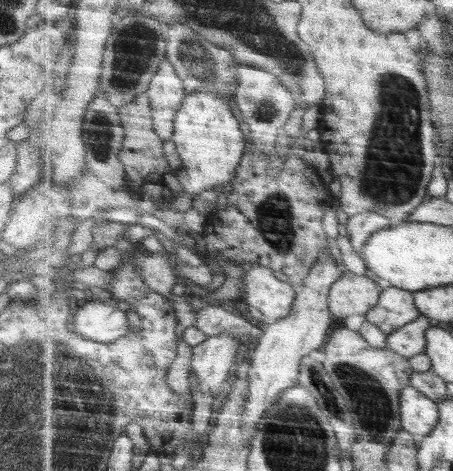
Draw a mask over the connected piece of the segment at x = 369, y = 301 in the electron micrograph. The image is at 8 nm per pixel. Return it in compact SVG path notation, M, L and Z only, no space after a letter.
M347 271L332 287L330 309L340 319L351 315L367 316L380 303L383 293L384 289L373 279Z

